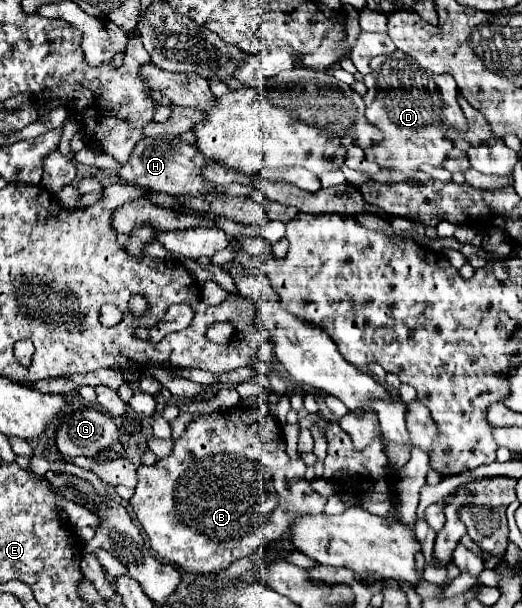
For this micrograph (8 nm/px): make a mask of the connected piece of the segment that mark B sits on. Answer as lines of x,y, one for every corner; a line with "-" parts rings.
240,405
234,407
234,411
214,413
206,419
194,417
184,429
182,437
174,441
174,449
168,457
156,461
150,467
138,467
138,485
130,499
132,511
146,531
152,551
188,573
212,575
228,569
232,561
256,553
268,543
260,529
270,523
272,517
286,517
292,521
294,515
302,517
324,511
326,499
304,481
304,461
288,459
282,429
268,413
266,405
264,409
256,411
246,409
254,407

